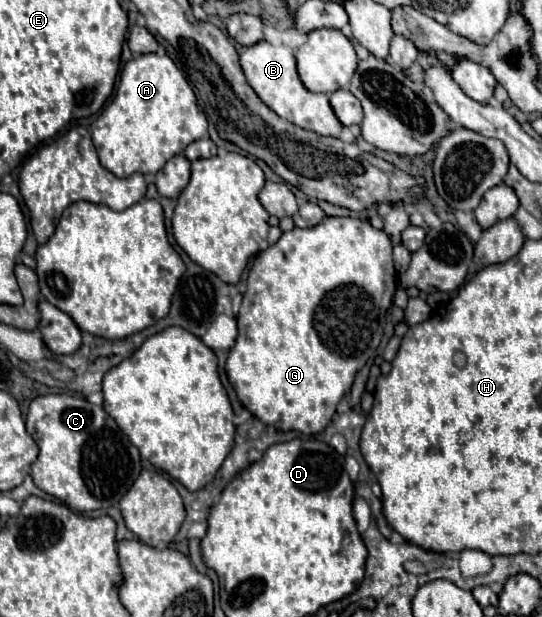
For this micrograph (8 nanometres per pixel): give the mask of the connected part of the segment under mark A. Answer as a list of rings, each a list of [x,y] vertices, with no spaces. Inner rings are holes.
[[[148,53],[124,65],[116,95],[112,103],[100,111],[90,133],[100,163],[116,177],[128,177],[132,173],[154,175],[170,157],[180,155],[186,143],[206,137],[208,121],[196,105],[190,83],[174,61],[168,55]]]

